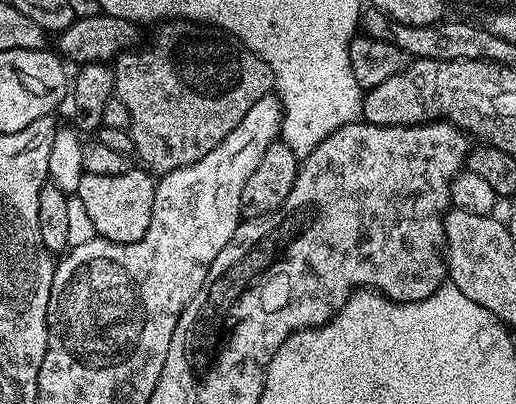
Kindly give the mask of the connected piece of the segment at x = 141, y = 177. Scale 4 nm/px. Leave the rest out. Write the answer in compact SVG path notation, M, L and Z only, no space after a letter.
M132 167L121 175L93 175L84 173L79 181L78 197L96 234L112 245L137 243L149 231L149 219L153 219L153 195L156 178L146 168Z

